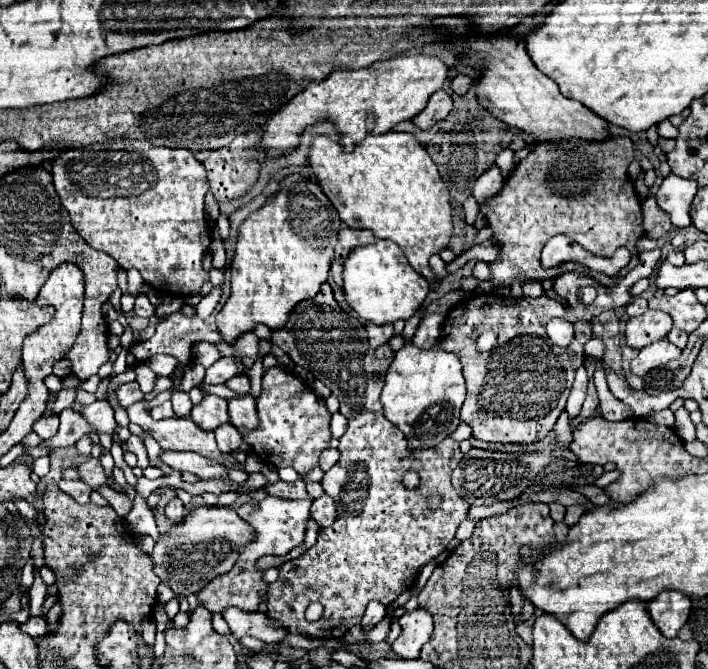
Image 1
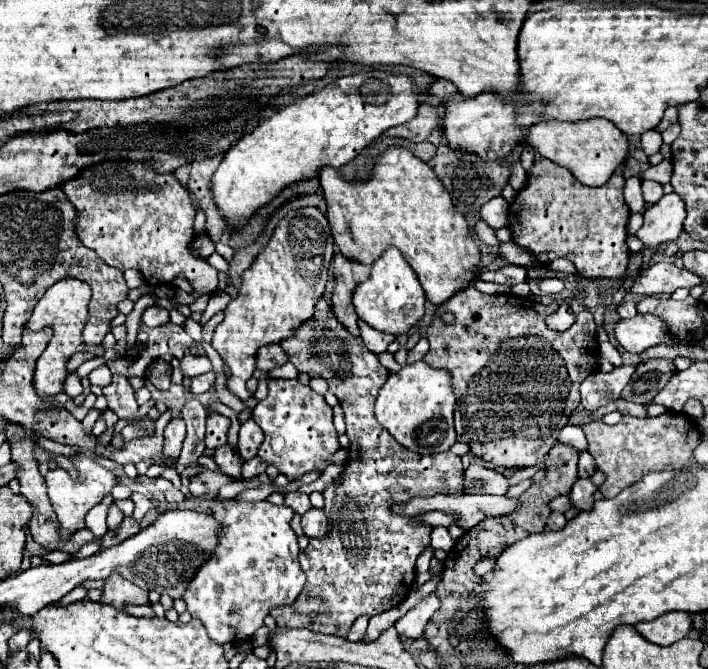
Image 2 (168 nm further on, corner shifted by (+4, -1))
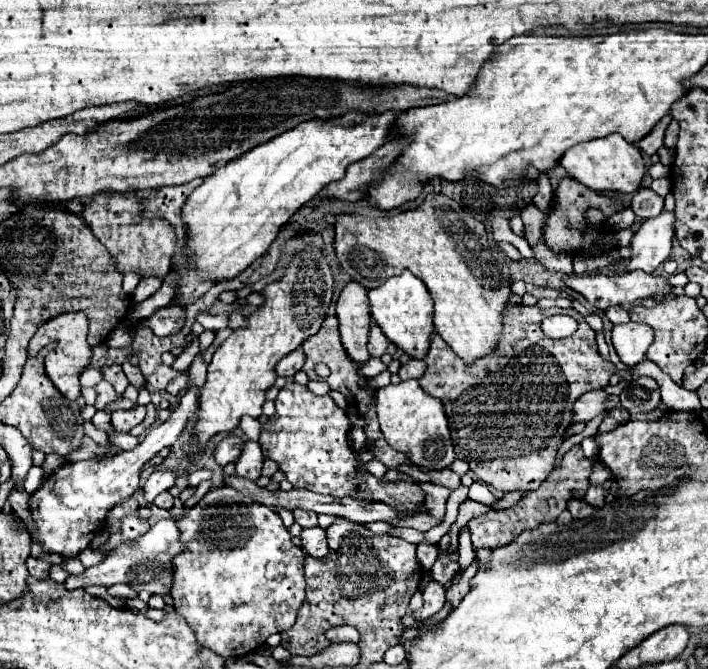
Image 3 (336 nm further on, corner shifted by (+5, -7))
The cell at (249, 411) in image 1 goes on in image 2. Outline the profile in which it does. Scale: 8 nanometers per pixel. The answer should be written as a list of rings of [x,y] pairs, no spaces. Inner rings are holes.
[[[252,417],[242,423],[240,439],[238,439],[238,453],[240,453],[240,457],[244,461],[248,461],[248,459],[252,459],[256,455],[260,443],[262,443],[262,437],[264,437],[264,433],[262,433],[262,429],[256,425],[256,421]]]

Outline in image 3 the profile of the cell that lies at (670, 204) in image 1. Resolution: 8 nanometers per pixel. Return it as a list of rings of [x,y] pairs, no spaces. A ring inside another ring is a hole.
[[[661,213],[659,217],[647,219],[629,245],[631,257],[627,261],[627,271],[641,269],[645,273],[653,273],[661,263],[665,263],[675,237],[673,225],[675,213]]]

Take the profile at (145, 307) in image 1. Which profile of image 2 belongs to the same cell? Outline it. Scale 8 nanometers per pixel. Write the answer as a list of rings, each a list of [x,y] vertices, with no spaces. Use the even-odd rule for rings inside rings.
[[[154,305],[154,307],[148,307],[144,313],[142,313],[142,323],[148,325],[148,327],[158,327],[158,325],[164,325],[168,323],[168,311],[160,305]]]

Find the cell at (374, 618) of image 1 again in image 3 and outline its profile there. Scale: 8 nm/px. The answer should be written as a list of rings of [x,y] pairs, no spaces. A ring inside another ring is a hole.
[[[331,627],[325,637],[331,643],[357,643],[359,641],[359,631],[355,627]]]

